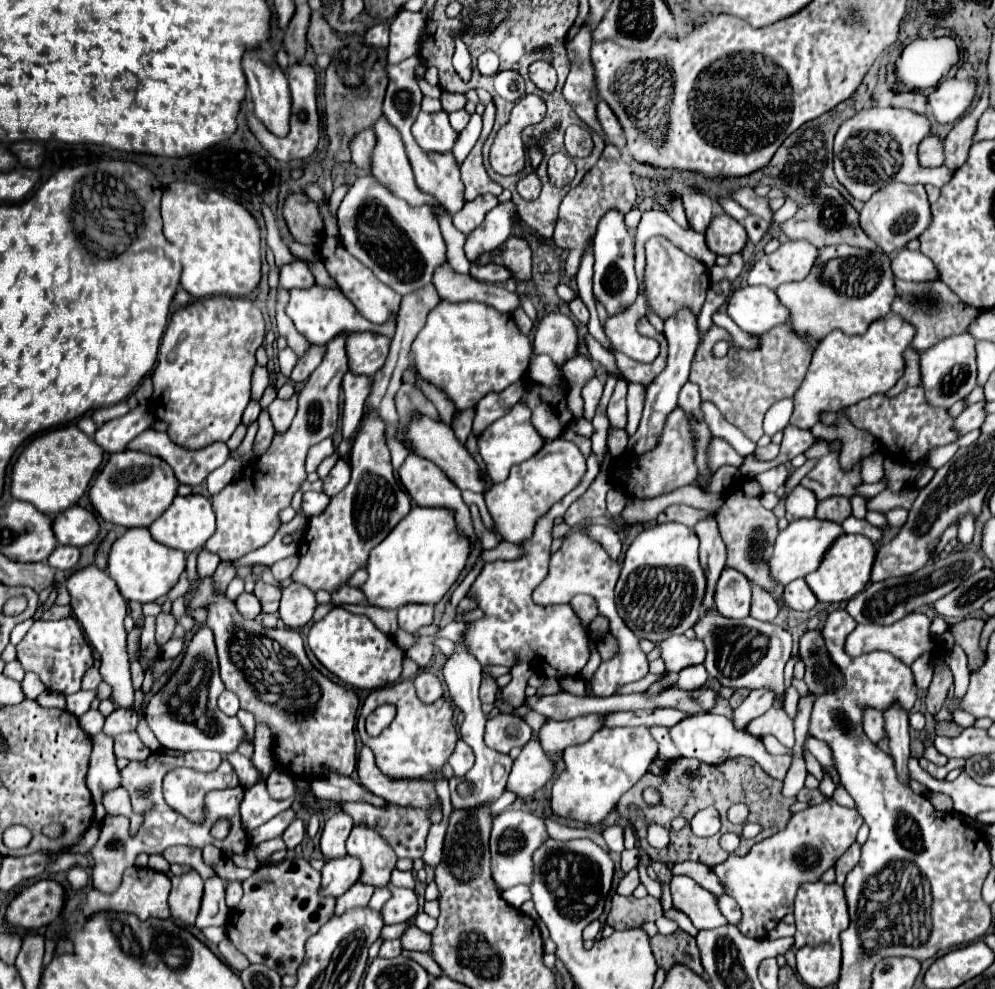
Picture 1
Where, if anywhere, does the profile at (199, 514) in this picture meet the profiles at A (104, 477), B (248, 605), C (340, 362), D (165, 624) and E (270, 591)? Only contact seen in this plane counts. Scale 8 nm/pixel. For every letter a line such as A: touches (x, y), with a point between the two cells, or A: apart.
A: touches (163, 511)
B: apart
C: touches (215, 520)
D: apart
E: apart

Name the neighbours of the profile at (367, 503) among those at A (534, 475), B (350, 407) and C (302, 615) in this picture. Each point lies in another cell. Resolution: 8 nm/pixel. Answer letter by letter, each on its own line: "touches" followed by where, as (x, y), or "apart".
A: apart
B: touches (357, 430)
C: touches (303, 584)

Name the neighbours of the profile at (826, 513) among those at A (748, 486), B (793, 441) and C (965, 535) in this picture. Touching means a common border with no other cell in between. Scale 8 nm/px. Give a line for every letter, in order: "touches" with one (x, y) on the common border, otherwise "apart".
A: apart
B: apart
C: apart

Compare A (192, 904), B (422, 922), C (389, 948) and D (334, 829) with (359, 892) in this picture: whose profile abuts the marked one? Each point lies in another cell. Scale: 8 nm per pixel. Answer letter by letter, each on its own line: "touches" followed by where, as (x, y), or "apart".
A: apart
B: apart
C: apart
D: apart

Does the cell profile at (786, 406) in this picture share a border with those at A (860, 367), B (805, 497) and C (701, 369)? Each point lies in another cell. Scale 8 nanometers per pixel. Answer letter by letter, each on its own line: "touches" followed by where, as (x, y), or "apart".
A: touches (792, 410)
B: apart
C: touches (768, 409)

